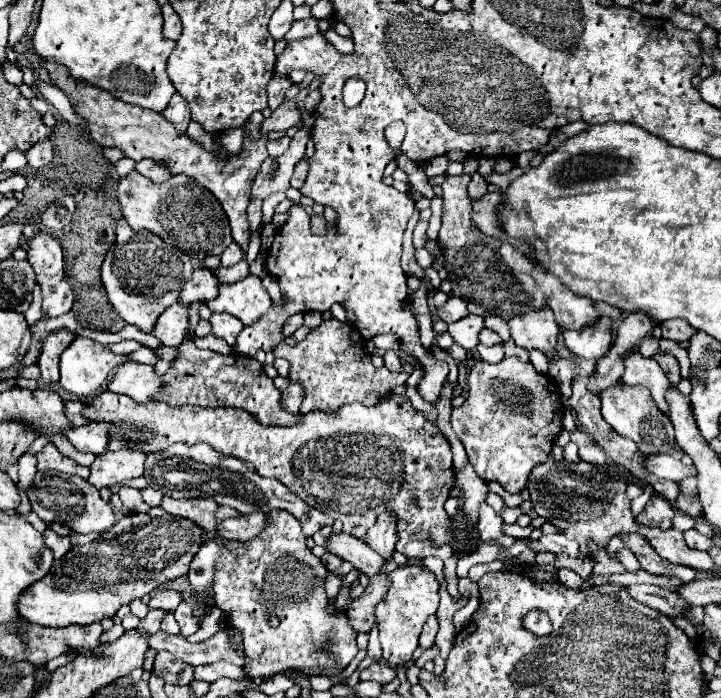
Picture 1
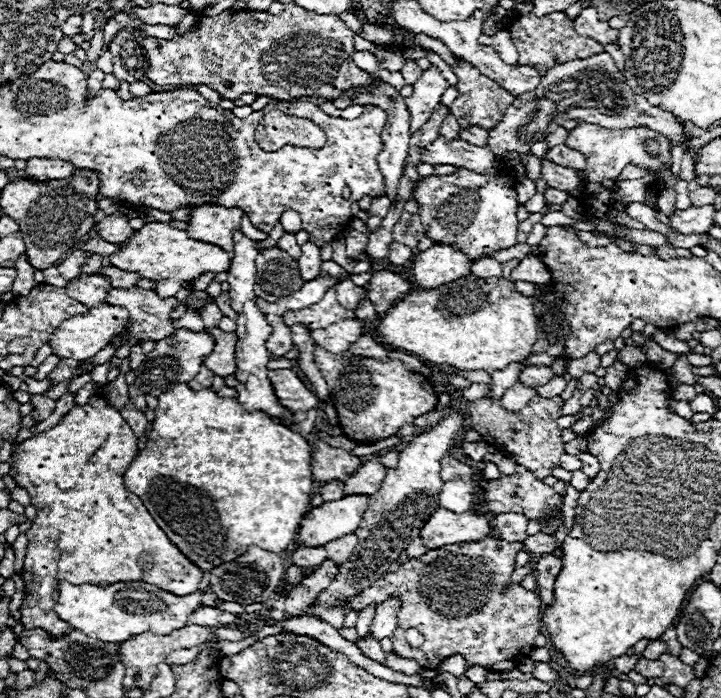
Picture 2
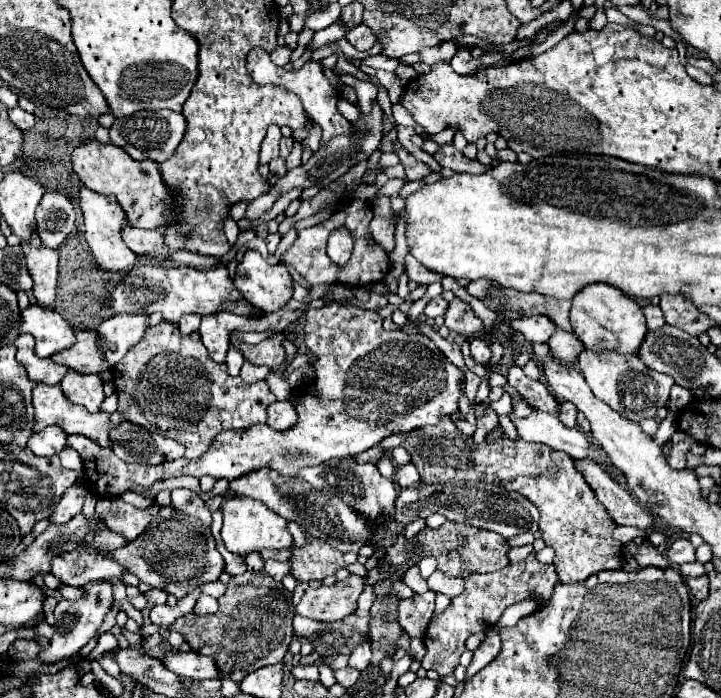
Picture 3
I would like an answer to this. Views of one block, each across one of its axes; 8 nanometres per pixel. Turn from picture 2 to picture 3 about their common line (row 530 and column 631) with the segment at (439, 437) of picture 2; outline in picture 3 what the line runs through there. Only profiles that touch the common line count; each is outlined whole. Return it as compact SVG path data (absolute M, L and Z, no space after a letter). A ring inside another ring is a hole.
M584 350L578 358L578 370L586 378L596 398L634 422L656 418L656 410L666 404L670 388L674 386L674 380L670 376L646 368L638 356L620 356L618 352Z

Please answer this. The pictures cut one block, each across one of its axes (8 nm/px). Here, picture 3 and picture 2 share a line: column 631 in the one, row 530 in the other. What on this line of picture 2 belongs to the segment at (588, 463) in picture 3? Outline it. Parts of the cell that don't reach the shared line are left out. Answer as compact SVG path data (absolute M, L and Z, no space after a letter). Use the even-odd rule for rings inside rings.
M514 512L498 514L490 520L490 524L496 530L498 538L508 540L508 542L524 542L524 538L528 536L526 534L528 518L524 514L514 514Z

